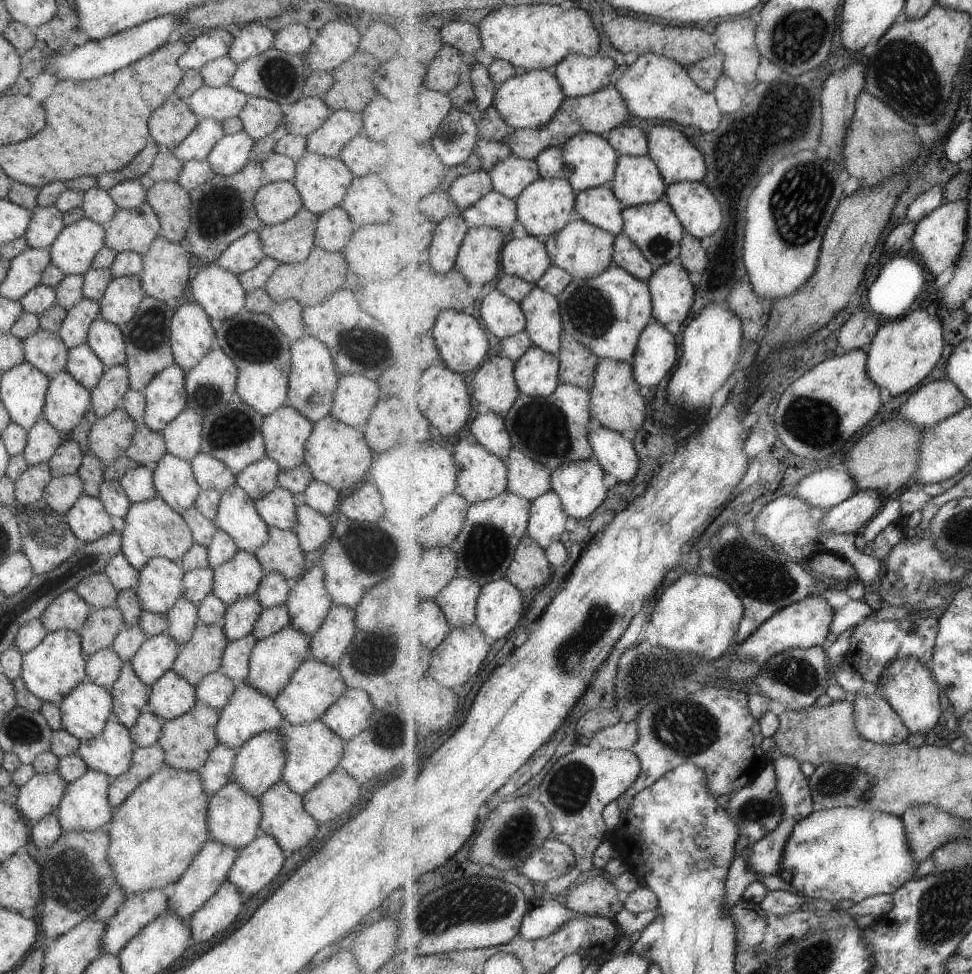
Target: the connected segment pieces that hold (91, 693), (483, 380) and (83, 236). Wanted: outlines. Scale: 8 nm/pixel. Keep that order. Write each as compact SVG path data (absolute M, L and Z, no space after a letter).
M81 681L58 704L61 729L80 741L95 738L112 714L108 689Z
M503 352L492 356L479 367L470 381L472 393L475 395L476 400L481 404L485 404L489 410L505 416L513 408L513 404L518 401L521 393L514 373L515 367L516 362Z
M82 217L73 224L64 225L64 229L46 249L50 264L64 275L83 275L95 254L103 247L103 226Z

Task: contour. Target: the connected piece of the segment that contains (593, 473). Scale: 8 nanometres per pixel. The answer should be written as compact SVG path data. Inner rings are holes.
M597 458L570 462L553 471L553 490L559 493L569 516L587 518L610 496L605 476L607 471Z

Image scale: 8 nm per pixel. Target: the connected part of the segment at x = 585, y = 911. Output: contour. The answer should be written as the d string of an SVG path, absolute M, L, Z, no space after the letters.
M594 876L572 886L566 894L565 904L581 916L597 915L613 921L615 915L625 908L625 902L619 900L619 893L615 884L605 876Z

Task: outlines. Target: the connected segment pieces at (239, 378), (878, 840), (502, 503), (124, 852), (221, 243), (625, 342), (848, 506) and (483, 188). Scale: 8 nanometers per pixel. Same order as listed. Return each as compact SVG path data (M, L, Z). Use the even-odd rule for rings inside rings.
M239 310L231 318L215 324L215 347L221 349L236 366L234 392L243 404L249 405L262 417L284 404L290 371L291 341L275 326L270 316Z
M869 806L817 809L795 825L787 839L778 875L802 895L825 899L835 905L841 900L860 903L875 895L892 895L915 876L919 866L912 857L906 834L901 817L873 810Z
M509 490L495 498L472 504L462 533L451 545L458 552L459 576L475 579L482 587L505 579L518 544L528 536L531 509L529 499Z
M162 764L113 809L111 818L98 829L109 837L106 861L114 874L114 882L127 896L168 887L179 878L210 838L206 823L210 798L195 771Z
M249 158L237 172L229 176L214 174L206 183L188 192L189 220L182 240L183 244L188 245L187 252L206 263L215 264L228 244L246 232L260 230L264 224L255 214L252 198L259 187L269 182L263 174L262 162Z
M613 265L598 277L573 279L557 298L565 333L588 346L601 359L633 362L642 332L654 319L654 302L648 281Z
M880 490L859 491L845 502L829 509L820 529L839 534L857 534L874 519L885 501L887 500Z
M483 169L454 180L447 192L464 212L493 190L490 172Z

